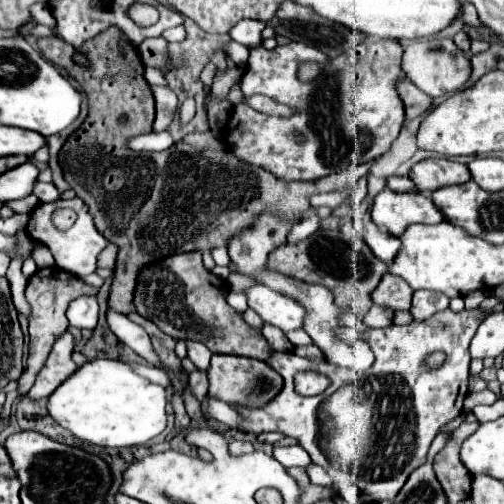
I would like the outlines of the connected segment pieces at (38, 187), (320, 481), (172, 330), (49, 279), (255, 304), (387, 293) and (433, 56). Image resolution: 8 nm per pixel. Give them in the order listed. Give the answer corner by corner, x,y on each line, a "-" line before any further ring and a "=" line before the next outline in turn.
41,181
35,183
33,195
37,195
41,203
43,203
43,201
57,201
57,199
61,197
59,189
57,189
53,183
41,183
=
315,463
309,465
309,479
313,479
313,485
331,485
331,477
325,473
323,467
317,467
=
181,253
167,257
159,263
145,267
139,273
135,291
135,311
153,321
163,333
173,339
201,341
213,353
243,355
251,359
267,361
273,355
273,347
261,335
259,329
247,325
243,315
227,303
227,281
209,273
203,267
201,253
=
47,267
47,269
39,269
31,279
29,285
25,289
25,299
31,305
31,315
29,315
29,335
31,335
31,343
29,343
29,367
27,371
21,375
19,379
19,391
27,393
35,381
37,371
43,367
55,339
65,331
65,327
69,327
65,311
67,305
83,295
97,295
99,287
91,287
85,281
81,281
79,277
69,275
67,271
61,271
59,267
=
253,285
245,289
247,303
267,323
275,323
283,333
301,329
305,323
305,307
295,299
271,291
265,285
=
389,273
383,275
377,289
371,293
373,303
385,305
395,311
399,309
407,311
411,307
411,297
413,297
413,289
403,279
397,279
397,275
389,275
=
429,39
405,47
403,71
409,81
413,81
429,97
441,97
445,93
455,93
465,87
471,77
471,61
451,39

